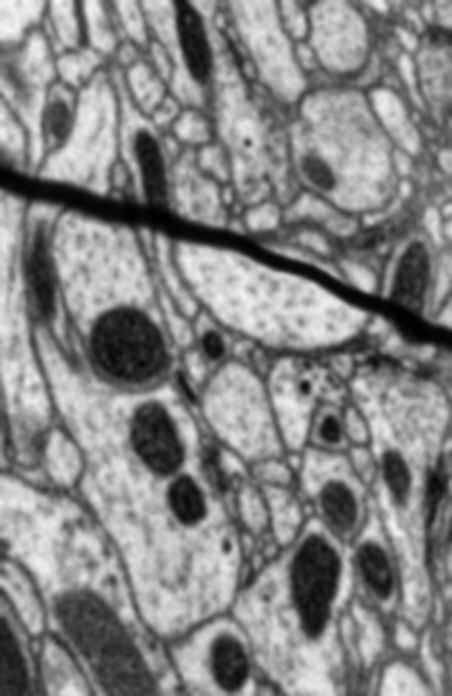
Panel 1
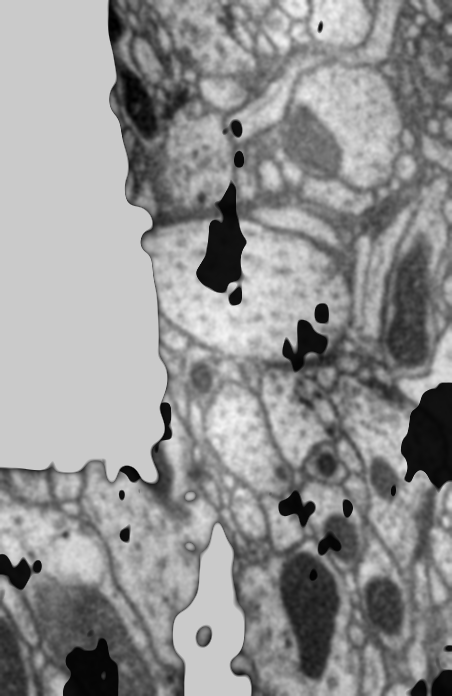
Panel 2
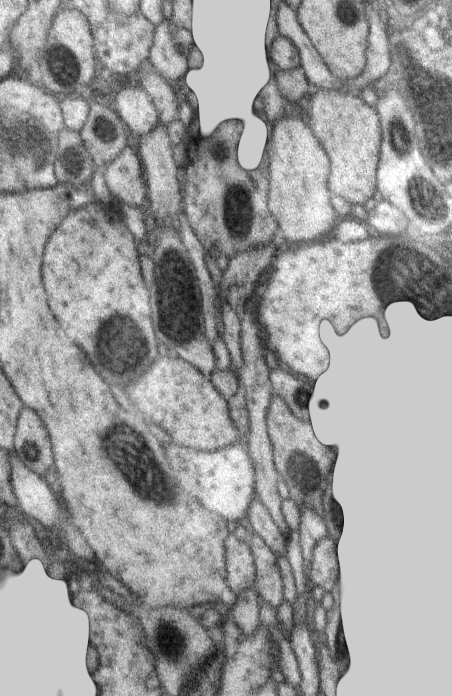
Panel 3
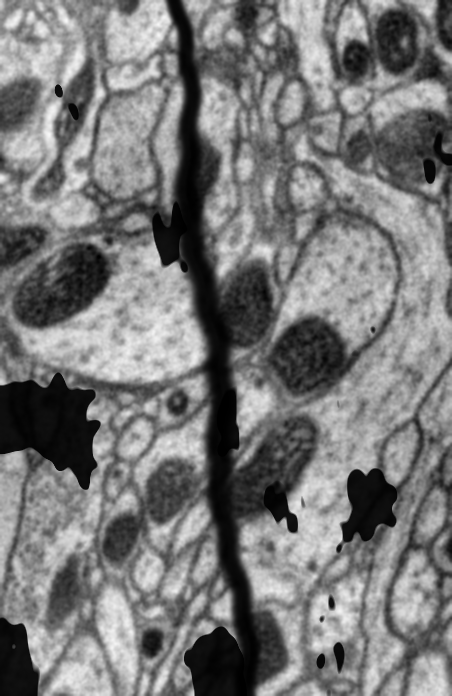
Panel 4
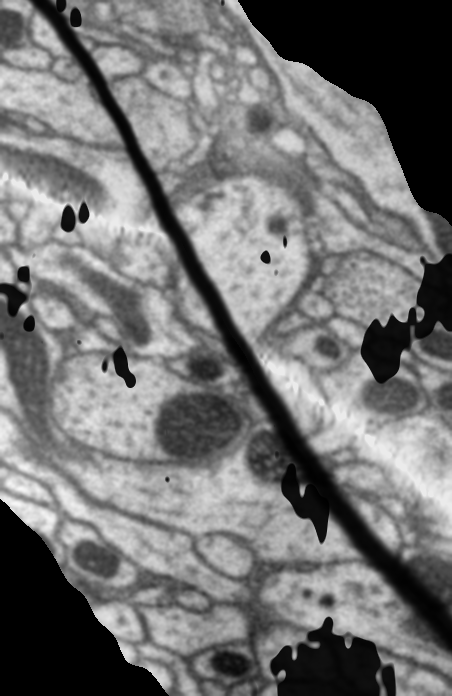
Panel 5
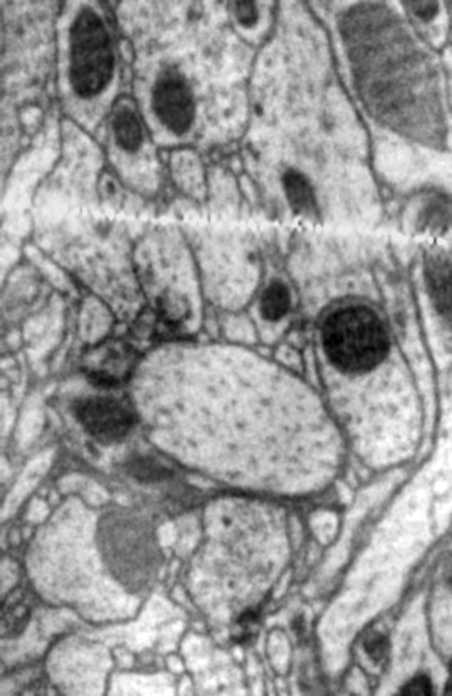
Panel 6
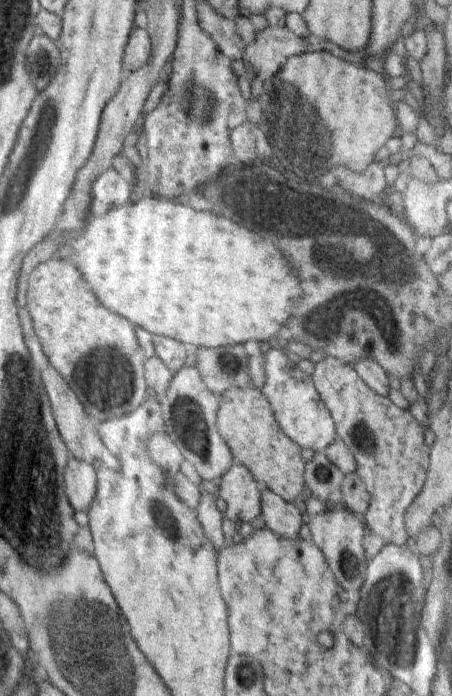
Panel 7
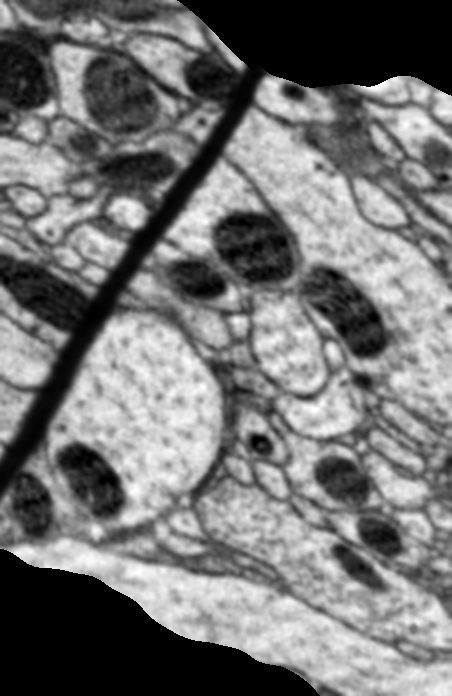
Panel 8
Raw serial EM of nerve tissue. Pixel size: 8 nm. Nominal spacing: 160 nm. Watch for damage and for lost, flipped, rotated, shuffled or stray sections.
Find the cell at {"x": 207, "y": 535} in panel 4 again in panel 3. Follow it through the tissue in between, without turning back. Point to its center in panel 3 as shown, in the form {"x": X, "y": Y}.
{"x": 269, "y": 585}

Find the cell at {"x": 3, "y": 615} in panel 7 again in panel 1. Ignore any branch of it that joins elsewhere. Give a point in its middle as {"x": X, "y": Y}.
{"x": 13, "y": 579}

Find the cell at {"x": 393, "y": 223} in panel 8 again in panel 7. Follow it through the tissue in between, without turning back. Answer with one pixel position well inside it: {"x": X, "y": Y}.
{"x": 80, "y": 480}

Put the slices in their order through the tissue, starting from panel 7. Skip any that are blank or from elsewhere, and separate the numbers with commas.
7, 6, 2, 1, 5, 8, 4, 3

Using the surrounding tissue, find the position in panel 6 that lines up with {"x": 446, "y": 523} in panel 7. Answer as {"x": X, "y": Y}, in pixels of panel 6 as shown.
{"x": 24, "y": 145}

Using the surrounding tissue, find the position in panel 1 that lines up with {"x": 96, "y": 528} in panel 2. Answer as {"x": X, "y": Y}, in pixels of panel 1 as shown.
{"x": 99, "y": 519}

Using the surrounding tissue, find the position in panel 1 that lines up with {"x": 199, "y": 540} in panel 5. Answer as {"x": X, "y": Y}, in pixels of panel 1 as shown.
{"x": 50, "y": 427}

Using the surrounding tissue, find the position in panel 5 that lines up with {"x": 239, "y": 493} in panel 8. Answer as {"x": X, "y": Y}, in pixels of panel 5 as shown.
{"x": 344, "y": 296}

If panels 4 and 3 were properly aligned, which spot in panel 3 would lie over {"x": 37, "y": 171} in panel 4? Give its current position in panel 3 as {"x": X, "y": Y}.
{"x": 431, "y": 172}

